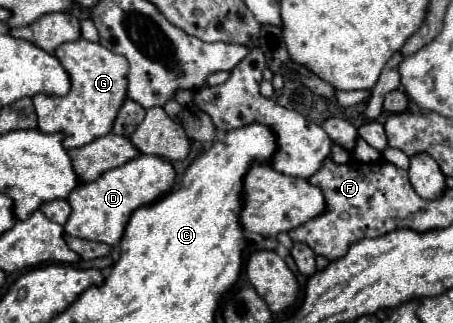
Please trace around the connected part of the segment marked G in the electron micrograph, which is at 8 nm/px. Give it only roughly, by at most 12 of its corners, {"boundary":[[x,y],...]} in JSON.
{"boundary":[[86,39],[56,57],[64,97],[36,95],[42,133],[88,145],[112,131],[128,61]]}

